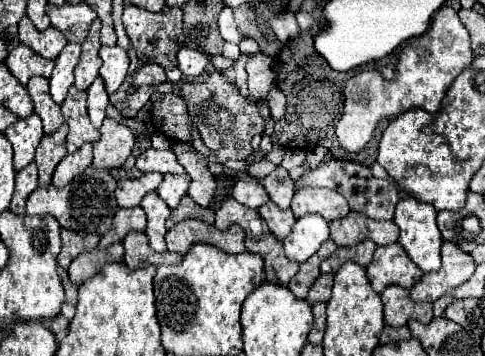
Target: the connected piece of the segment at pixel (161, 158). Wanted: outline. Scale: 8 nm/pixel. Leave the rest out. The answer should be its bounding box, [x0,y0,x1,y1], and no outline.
[136,147,184,175]

